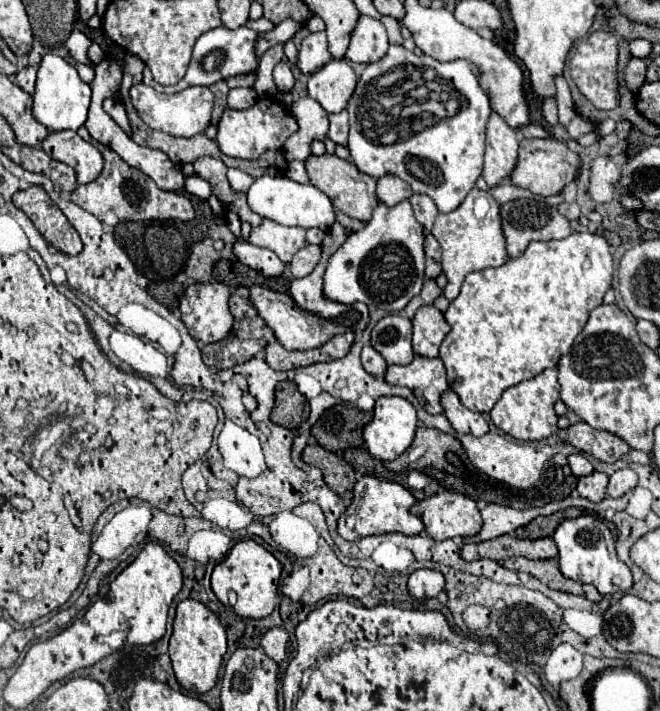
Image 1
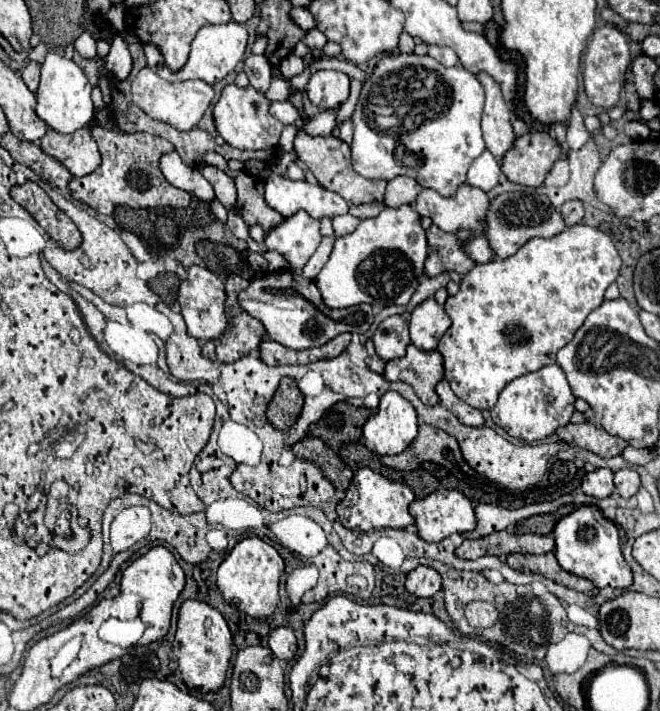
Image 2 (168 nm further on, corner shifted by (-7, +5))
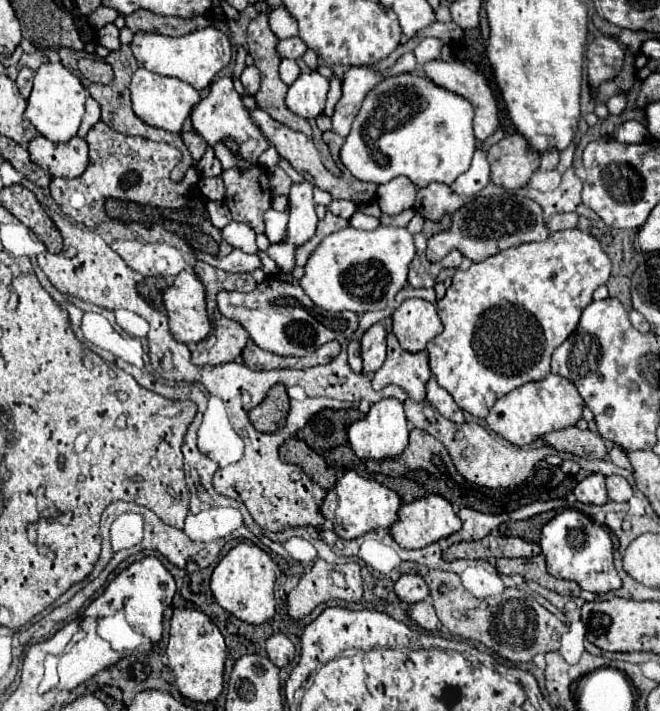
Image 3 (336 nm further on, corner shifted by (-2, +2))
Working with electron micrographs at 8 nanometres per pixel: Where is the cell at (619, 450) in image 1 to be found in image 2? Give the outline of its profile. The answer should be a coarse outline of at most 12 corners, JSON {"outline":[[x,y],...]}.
{"outline":[[592,423],[560,427],[562,441],[604,457],[616,457],[628,447]]}

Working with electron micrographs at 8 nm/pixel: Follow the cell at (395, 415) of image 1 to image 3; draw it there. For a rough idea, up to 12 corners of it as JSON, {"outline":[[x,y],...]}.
{"outline":[[373,404],[347,428],[361,460],[399,456],[407,448],[403,404]]}

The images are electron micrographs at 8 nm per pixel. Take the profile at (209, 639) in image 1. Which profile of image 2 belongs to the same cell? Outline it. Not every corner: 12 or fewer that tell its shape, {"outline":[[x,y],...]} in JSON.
{"outline":[[188,599],[172,651],[188,687],[218,691],[232,633],[218,609]]}

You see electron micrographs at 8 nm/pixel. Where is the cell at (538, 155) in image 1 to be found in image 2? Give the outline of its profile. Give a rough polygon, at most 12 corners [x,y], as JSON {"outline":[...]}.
{"outline":[[546,131],[516,139],[502,159],[512,183],[542,187],[568,151]]}

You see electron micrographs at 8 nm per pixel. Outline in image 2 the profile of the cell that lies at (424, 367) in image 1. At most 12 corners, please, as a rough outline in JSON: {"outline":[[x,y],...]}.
{"outline":[[408,345],[384,377],[412,385],[424,405],[438,405],[444,379],[438,351]]}

